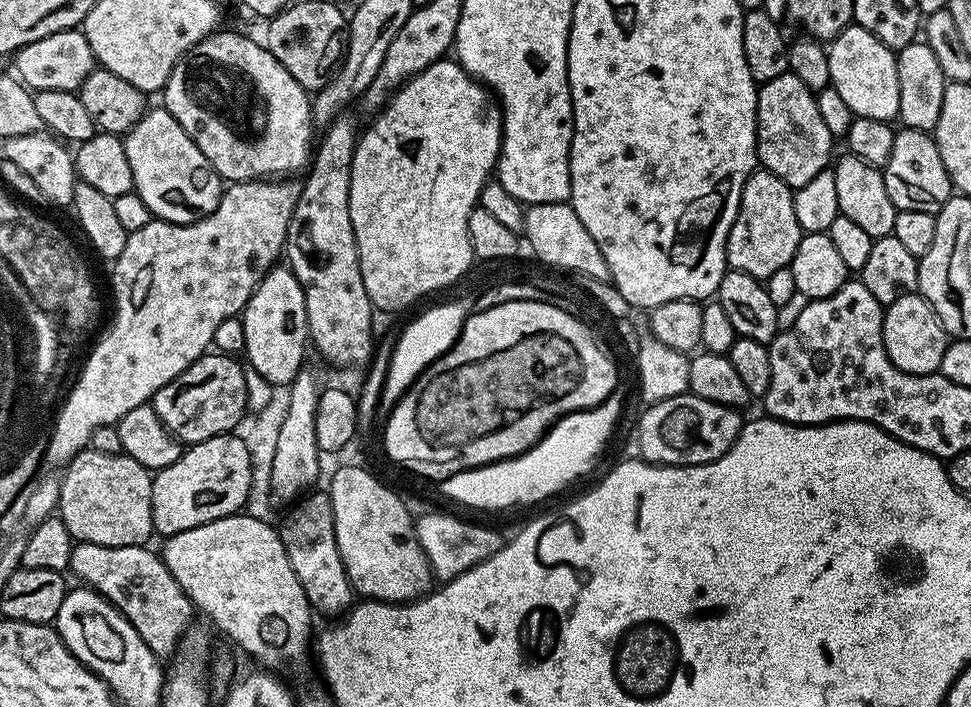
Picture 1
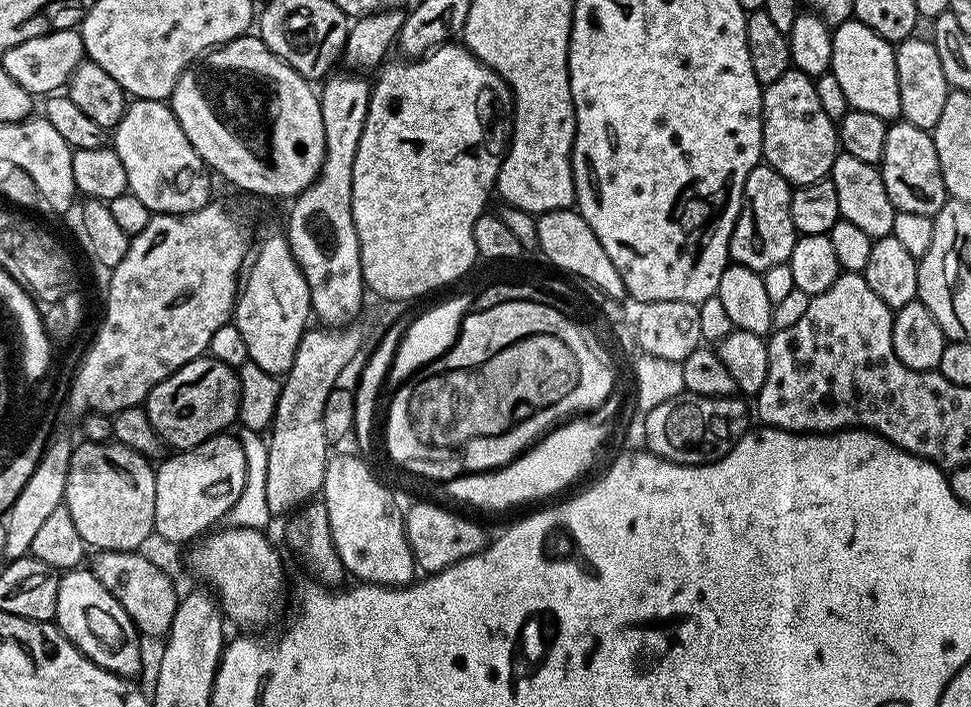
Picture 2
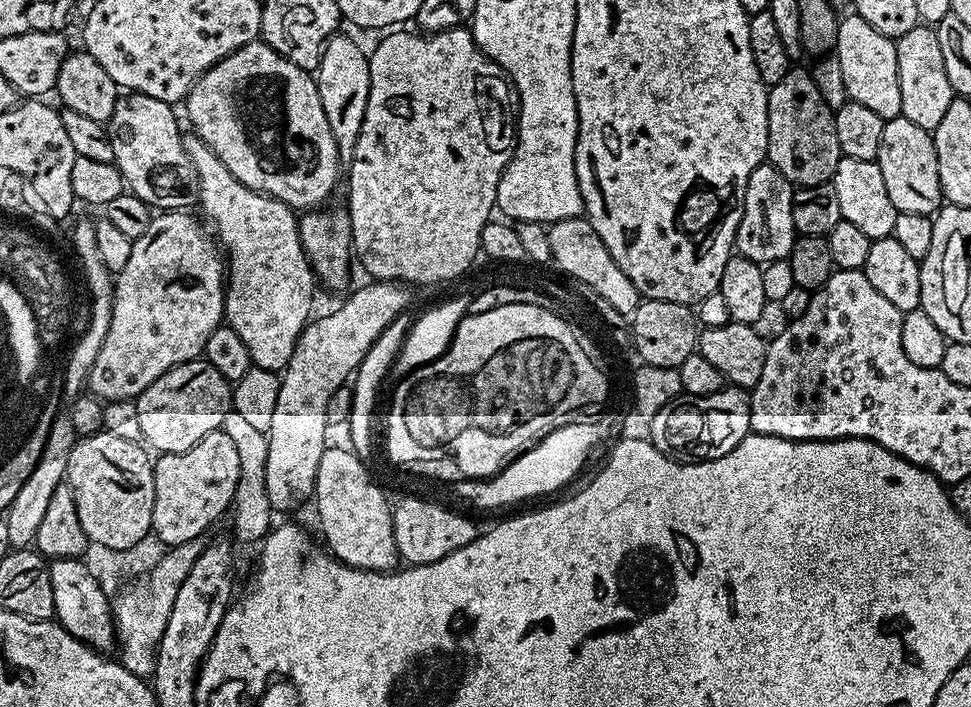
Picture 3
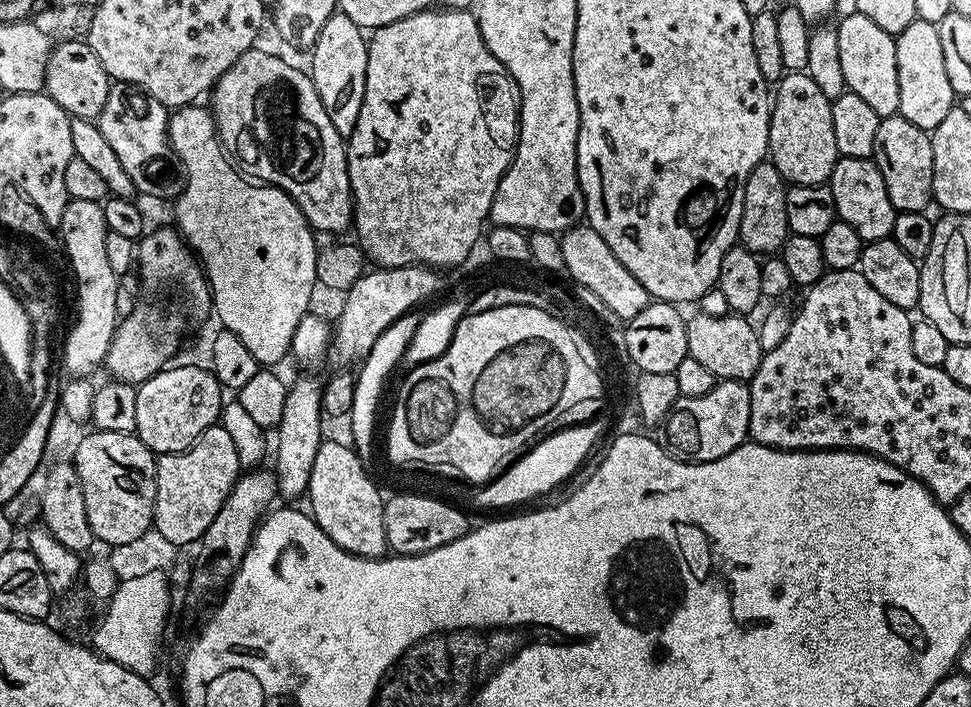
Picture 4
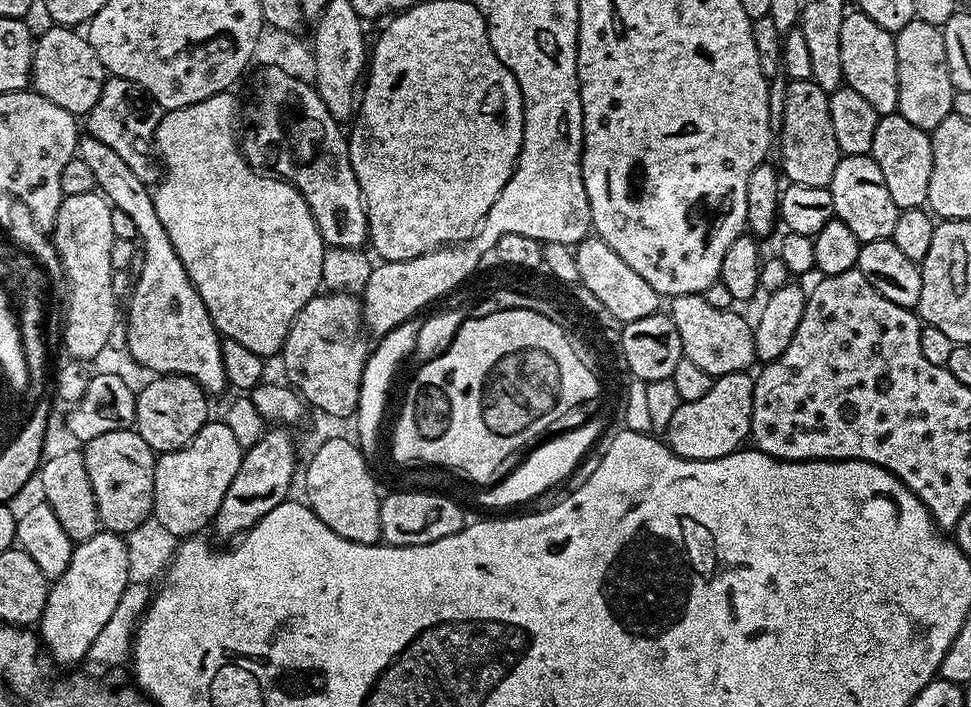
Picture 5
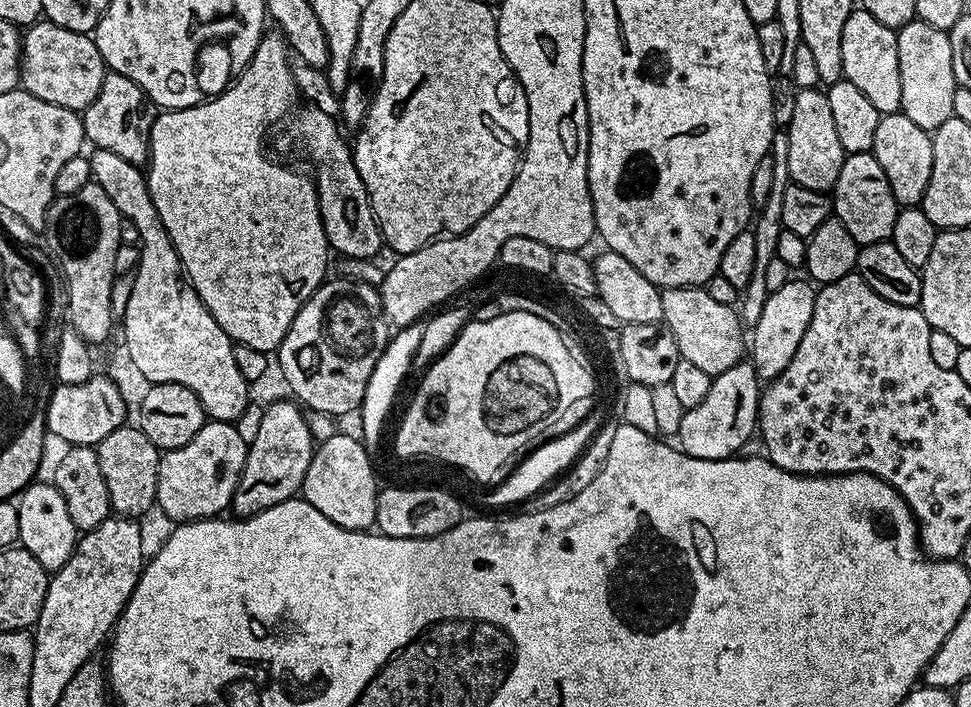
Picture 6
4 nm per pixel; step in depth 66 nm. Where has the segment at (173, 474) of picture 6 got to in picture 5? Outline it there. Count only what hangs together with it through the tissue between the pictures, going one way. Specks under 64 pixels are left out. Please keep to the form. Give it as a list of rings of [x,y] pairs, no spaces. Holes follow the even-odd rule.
[[[215,420],[204,424],[186,447],[156,457],[152,510],[156,520],[177,538],[195,537],[215,521],[218,506],[222,506],[245,454],[225,421]]]

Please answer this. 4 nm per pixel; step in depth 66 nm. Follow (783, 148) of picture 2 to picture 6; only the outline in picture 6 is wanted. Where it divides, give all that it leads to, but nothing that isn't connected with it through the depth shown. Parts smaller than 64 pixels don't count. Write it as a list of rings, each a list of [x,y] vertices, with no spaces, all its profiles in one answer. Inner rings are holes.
[[[819,87],[801,88],[797,91],[794,114],[791,115],[788,132],[789,181],[798,186],[806,186],[806,190],[831,193],[838,182],[838,174],[842,170],[846,153],[842,142],[838,139],[838,130],[834,126],[827,91]]]

